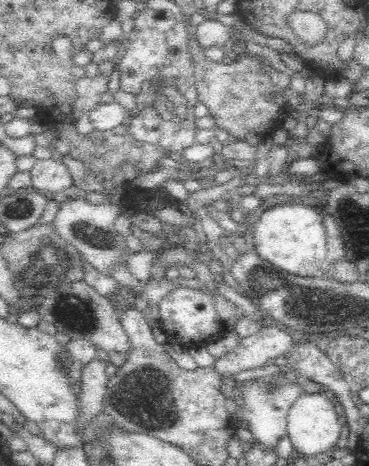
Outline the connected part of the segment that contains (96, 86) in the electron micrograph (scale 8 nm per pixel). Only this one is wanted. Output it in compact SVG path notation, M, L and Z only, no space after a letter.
M99 71L94 78L84 75L75 80L75 89L78 93L78 100L74 104L74 112L72 113L75 122L82 112L90 112L102 103L102 97L108 91L108 80L109 77L103 76Z

